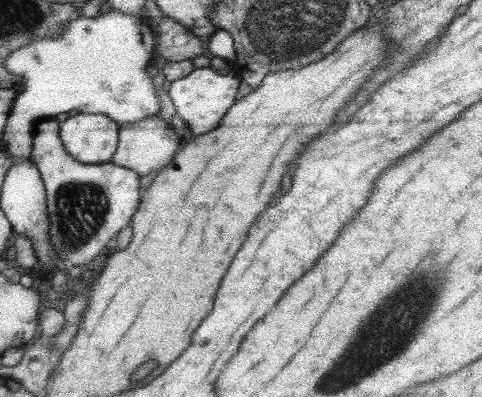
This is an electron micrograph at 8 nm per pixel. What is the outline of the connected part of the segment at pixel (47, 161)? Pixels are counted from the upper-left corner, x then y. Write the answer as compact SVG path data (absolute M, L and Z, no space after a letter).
M42 119L42 121L35 126L32 154L28 159L37 165L39 173L41 174L41 181L43 182L44 189L46 191L46 211L48 211L48 219L50 219L48 235L50 235L50 243L52 243L51 247L53 248L55 255L58 257L59 263L60 261L66 261L66 263L72 263L74 266L82 265L87 272L92 267L96 268L108 254L107 246L108 243L112 241L112 238L116 237L121 229L131 225L132 216L138 209L138 204L141 201L142 191L139 188L140 177L137 174L134 174L132 169L120 167L120 165L116 165L111 161L103 164L83 164L82 162L76 161L63 147L59 136L59 124L54 119Z

